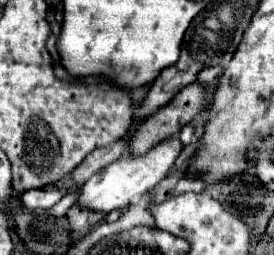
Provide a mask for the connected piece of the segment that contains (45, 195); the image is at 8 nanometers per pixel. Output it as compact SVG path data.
M33 189L33 191L25 191L19 197L19 203L29 211L39 211L55 205L61 199L61 195L63 191L59 189Z

